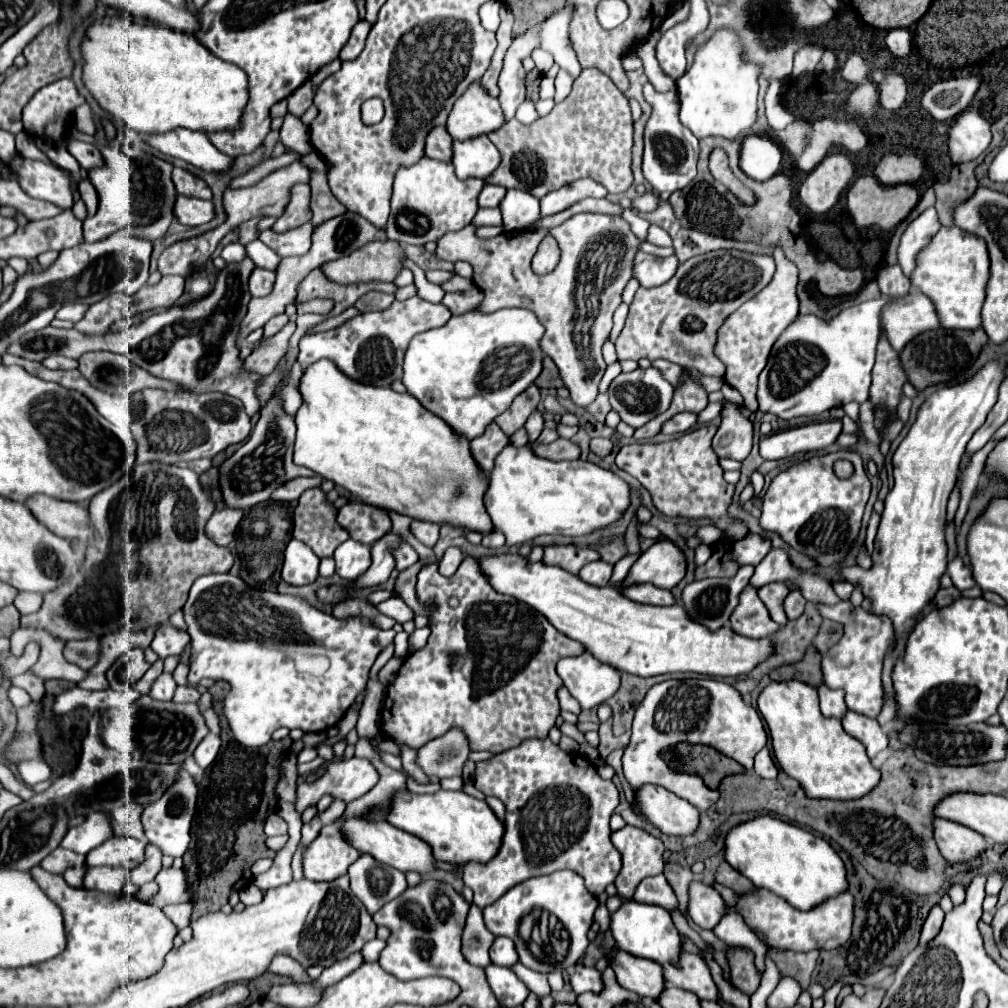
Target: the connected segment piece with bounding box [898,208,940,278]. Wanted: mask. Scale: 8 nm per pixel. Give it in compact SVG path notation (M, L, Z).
M936 208L924 210L906 228L906 232L900 240L900 248L898 248L898 264L908 278L912 276L912 272L916 268L918 252L922 252L924 246L930 244L932 236L936 236L938 230L940 230L940 222L938 222L938 216L936 216Z

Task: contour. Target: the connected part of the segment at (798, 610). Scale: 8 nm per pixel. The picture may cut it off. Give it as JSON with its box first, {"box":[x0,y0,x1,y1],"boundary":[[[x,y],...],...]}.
{"box":[784,590,806,620],"boundary":[[[792,590],[786,600],[784,600],[784,610],[786,610],[786,616],[790,620],[796,620],[804,614],[804,608],[806,608],[806,600],[804,596],[798,592],[798,590]]]}

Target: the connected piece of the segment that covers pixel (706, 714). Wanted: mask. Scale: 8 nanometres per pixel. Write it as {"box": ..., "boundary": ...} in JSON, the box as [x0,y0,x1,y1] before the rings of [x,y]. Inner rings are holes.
{"box":[622,678,768,810],"boundary":[[[702,678],[666,680],[648,690],[646,698],[634,714],[632,738],[622,756],[624,776],[634,792],[638,792],[644,784],[656,784],[664,786],[674,794],[680,794],[680,798],[686,798],[690,804],[708,810],[719,799],[719,792],[706,788],[698,775],[662,768],[660,754],[680,742],[706,744],[720,754],[736,760],[744,768],[752,770],[754,756],[766,746],[766,740],[768,734],[764,730],[762,718],[752,706],[744,704],[740,692],[734,686]]]}

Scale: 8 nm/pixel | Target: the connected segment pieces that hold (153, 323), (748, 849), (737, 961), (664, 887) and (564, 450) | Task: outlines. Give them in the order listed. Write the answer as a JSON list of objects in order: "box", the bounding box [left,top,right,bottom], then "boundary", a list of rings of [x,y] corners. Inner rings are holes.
[{"box":[8,256,264,416],"boundary":[[[246,256],[240,262],[226,264],[216,278],[214,290],[190,304],[184,306],[172,306],[164,312],[152,314],[146,320],[142,320],[136,326],[130,326],[120,332],[106,332],[102,336],[88,336],[84,332],[76,332],[76,328],[42,328],[38,332],[30,332],[22,336],[16,344],[8,348],[10,354],[36,360],[40,362],[42,358],[50,354],[62,354],[68,358],[82,356],[92,350],[108,350],[116,354],[124,354],[130,358],[136,366],[142,370],[150,372],[156,378],[170,380],[178,384],[180,388],[188,392],[224,392],[230,394],[238,400],[242,400],[246,412],[252,416],[260,410],[260,400],[258,400],[258,386],[264,380],[258,372],[250,372],[244,368],[244,360],[240,360],[236,340],[240,336],[240,324],[248,312],[248,302],[252,294],[248,292],[248,278],[256,266],[252,260]],[[160,334],[178,334],[170,344],[164,348],[156,348],[156,338]]]},{"box":[726,816,848,912],"boundary":[[[758,816],[750,822],[732,828],[726,836],[726,862],[740,874],[744,874],[756,888],[764,888],[784,898],[798,910],[810,912],[810,908],[816,908],[816,904],[824,904],[824,900],[830,900],[832,896],[838,896],[840,892],[848,890],[846,868],[836,850],[824,838],[814,836],[812,832],[806,832],[798,826],[786,824],[774,816]]]},{"box":[726,946,762,996],"boundary":[[[732,946],[726,950],[726,960],[730,968],[730,982],[744,994],[752,996],[762,980],[762,972],[754,966],[754,952],[750,948]]]},{"box":[634,874,678,910],"boundary":[[[664,874],[644,878],[640,882],[640,886],[636,888],[634,900],[642,902],[642,904],[656,904],[656,906],[662,906],[666,910],[672,910],[672,908],[678,906],[674,890],[670,888],[670,884],[664,878]]]},{"box":[528,438,580,460],"boundary":[[[558,438],[552,444],[528,442],[528,446],[532,448],[532,452],[536,456],[548,458],[548,460],[576,460],[576,458],[580,458],[580,446],[574,444],[572,440],[564,440],[564,438]]]}]

